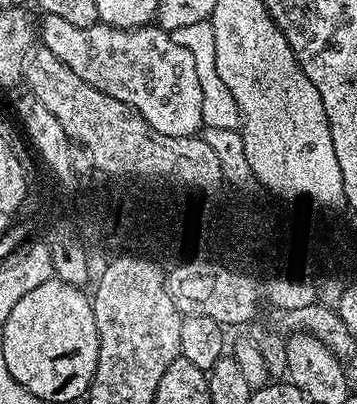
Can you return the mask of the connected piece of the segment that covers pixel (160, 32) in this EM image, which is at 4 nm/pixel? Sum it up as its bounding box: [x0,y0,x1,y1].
[38,16,205,136]

